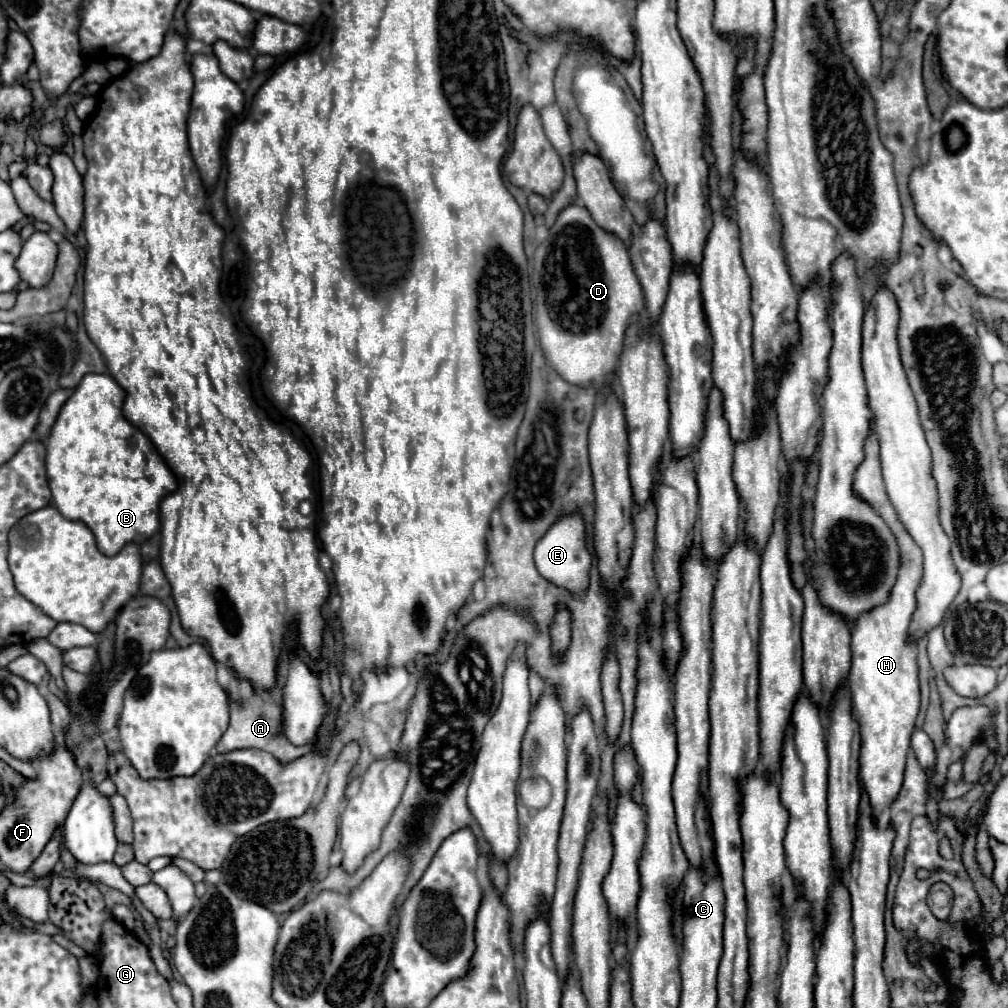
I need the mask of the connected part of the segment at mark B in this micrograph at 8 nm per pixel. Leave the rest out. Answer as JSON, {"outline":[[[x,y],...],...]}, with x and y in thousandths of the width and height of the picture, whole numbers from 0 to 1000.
{"outline":[[[85,372],[79,382],[73,386],[73,390],[69,392],[69,396],[63,400],[52,428],[50,428],[50,434],[46,438],[46,469],[48,469],[48,479],[50,479],[50,485],[52,485],[52,495],[54,495],[54,501],[58,503],[58,507],[62,507],[62,511],[69,517],[81,517],[85,523],[89,523],[89,527],[93,529],[95,533],[95,539],[97,539],[97,545],[103,549],[103,551],[115,551],[125,539],[131,539],[133,535],[135,537],[141,537],[141,535],[147,535],[151,533],[157,525],[159,525],[159,499],[161,495],[165,495],[169,489],[173,489],[177,485],[177,477],[173,475],[173,469],[169,467],[169,463],[165,461],[165,457],[157,451],[157,447],[153,447],[153,441],[149,439],[149,436],[137,428],[137,424],[133,424],[131,420],[127,420],[121,412],[121,396],[125,394],[125,390],[121,388],[121,384],[115,380],[115,376],[111,372]]]}

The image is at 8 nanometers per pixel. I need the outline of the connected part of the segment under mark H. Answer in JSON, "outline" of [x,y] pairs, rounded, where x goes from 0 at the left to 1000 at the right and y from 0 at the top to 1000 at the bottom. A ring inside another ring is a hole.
{"outline":[[[869,426],[859,434],[857,457],[847,467],[845,485],[849,493],[861,501],[879,517],[887,529],[893,545],[893,563],[889,578],[883,584],[879,598],[853,608],[845,618],[845,662],[841,680],[845,688],[845,707],[853,717],[855,743],[853,743],[853,775],[863,789],[863,799],[871,811],[877,799],[891,789],[899,749],[903,743],[903,729],[913,703],[913,678],[911,678],[911,648],[909,638],[903,636],[903,618],[909,606],[909,584],[915,576],[915,547],[901,531],[897,519],[891,515],[887,501],[883,499],[873,465],[873,438]]]}

